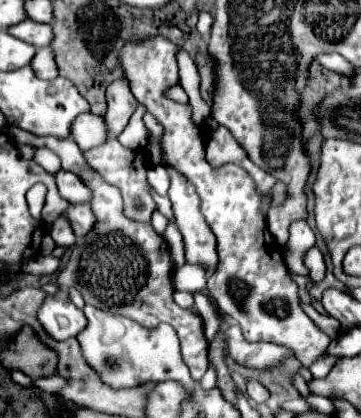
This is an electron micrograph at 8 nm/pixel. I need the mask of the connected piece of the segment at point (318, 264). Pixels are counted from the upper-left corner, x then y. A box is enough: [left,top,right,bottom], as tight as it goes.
[304,246,326,282]

